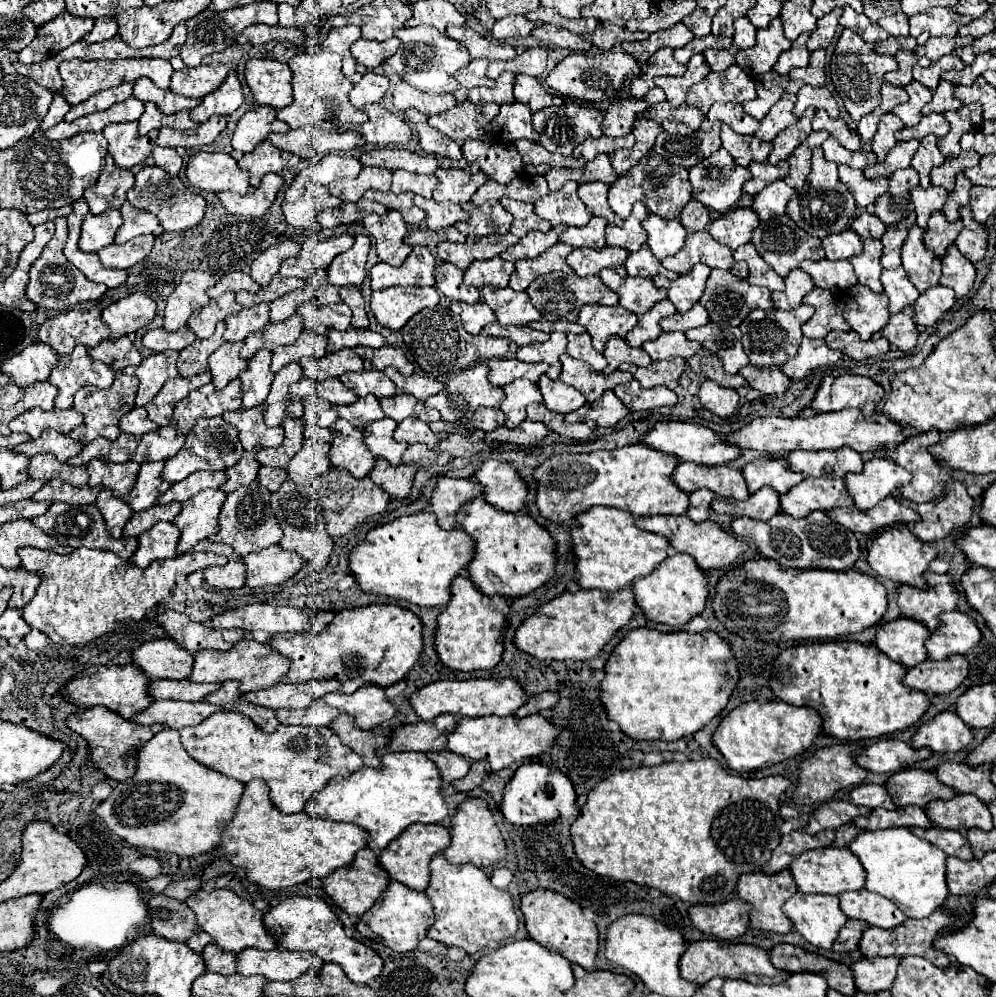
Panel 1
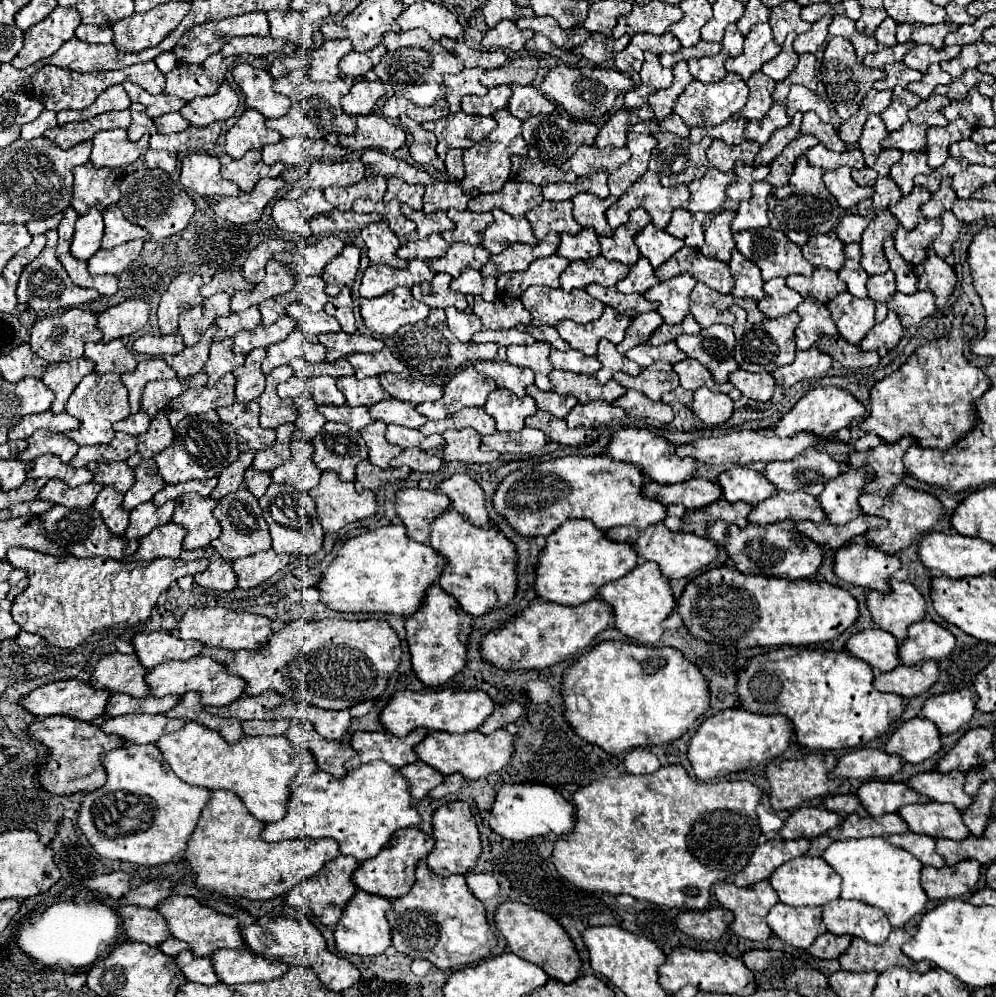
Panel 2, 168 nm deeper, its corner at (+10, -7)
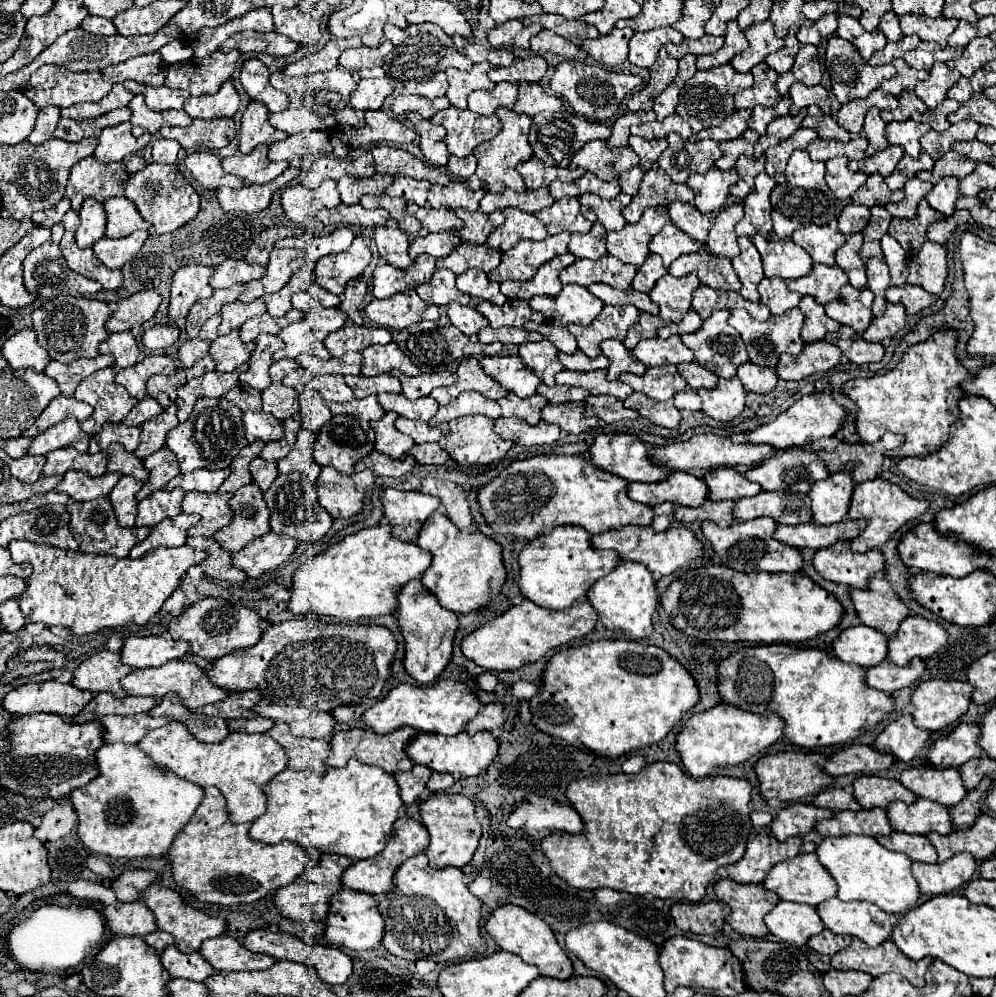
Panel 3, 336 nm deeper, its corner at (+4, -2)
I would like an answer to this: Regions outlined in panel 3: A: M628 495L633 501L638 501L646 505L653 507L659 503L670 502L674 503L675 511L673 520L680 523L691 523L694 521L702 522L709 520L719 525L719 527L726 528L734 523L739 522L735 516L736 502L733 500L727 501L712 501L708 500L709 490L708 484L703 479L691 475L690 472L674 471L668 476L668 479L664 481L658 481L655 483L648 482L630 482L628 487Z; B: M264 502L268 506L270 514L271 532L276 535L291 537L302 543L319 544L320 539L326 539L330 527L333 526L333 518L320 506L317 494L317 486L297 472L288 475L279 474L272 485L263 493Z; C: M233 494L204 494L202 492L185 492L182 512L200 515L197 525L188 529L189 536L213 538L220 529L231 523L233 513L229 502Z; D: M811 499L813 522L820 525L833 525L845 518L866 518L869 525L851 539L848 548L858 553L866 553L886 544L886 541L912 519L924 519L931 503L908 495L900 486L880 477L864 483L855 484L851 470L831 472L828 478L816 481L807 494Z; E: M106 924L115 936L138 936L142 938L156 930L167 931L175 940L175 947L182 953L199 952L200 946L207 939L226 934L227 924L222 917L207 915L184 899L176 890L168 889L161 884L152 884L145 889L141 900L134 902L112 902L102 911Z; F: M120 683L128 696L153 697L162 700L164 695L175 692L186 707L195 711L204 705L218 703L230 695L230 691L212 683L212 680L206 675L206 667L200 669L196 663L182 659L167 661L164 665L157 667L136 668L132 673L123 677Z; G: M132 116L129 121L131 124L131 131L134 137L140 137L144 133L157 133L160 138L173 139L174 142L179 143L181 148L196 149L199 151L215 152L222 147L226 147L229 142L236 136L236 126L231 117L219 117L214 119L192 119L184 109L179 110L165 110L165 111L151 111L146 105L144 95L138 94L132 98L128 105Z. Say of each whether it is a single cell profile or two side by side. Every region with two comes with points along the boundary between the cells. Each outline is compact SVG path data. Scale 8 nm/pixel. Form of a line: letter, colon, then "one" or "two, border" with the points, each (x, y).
A: two, border (707, 500), (694, 507), (685, 505), (675, 506)
B: one
C: one
D: two, border (855, 484), (850, 501), (847, 517)
E: two, border (141, 899), (151, 911), (158, 929)
F: one
G: two, border (193, 120), (187, 126), (166, 125), (157, 131)

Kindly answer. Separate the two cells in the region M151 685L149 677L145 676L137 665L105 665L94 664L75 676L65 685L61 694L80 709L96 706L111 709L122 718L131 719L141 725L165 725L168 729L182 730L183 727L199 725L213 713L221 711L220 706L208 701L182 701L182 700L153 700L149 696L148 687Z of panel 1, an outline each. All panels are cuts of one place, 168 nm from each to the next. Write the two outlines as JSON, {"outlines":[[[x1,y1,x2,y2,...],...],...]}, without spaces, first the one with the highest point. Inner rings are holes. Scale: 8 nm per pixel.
{"outlines":[[[94,664,83,672,75,676,65,685,61,694,67,698,68,702,73,703,80,709,92,708,96,706,111,709,118,713,122,718,131,719,134,714,142,713,148,709,149,704,155,702,152,696,149,696,148,687,151,685,149,677,145,676,137,665,105,665]],[[155,700,149,704,148,709,142,713,134,714,131,721,141,725,165,725,168,729,182,730,183,727,199,725,204,719,213,713,221,711,220,706,208,703,208,701,182,701,182,700]]]}

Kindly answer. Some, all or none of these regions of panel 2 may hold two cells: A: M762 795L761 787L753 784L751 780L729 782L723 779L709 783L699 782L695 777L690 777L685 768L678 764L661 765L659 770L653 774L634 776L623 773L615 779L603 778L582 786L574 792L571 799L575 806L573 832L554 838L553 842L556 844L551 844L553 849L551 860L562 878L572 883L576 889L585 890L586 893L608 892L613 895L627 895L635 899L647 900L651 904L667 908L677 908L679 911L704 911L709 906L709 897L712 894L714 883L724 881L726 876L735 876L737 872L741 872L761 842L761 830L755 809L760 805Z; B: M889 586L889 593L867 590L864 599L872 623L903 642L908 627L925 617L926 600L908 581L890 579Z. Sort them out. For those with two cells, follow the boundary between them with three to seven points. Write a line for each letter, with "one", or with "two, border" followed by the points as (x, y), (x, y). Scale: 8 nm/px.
A: one
B: one

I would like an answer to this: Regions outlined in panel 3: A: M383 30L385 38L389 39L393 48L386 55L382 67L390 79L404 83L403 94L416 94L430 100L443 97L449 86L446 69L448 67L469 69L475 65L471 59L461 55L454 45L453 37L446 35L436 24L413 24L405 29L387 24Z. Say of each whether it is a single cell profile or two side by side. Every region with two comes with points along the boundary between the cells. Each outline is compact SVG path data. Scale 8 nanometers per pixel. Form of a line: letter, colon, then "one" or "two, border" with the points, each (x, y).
A: one

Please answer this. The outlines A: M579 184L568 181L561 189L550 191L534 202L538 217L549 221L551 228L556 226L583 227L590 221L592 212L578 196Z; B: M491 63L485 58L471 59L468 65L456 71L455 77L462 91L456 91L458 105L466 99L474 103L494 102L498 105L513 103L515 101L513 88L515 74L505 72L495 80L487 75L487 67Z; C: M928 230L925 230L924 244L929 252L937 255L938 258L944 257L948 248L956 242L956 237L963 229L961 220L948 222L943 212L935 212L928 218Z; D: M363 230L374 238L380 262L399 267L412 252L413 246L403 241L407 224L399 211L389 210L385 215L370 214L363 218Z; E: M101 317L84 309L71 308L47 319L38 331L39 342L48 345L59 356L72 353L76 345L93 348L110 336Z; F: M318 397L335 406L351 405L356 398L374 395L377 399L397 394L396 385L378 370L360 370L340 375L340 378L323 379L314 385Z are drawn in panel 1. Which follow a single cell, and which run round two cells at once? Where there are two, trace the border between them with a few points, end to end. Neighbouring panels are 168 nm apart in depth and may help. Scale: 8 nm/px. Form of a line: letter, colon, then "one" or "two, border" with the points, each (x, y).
A: one
B: two, border (495, 80), (491, 86), (473, 86), (468, 90)
C: one
D: one
E: one
F: two, border (339, 378), (347, 387), (357, 397)

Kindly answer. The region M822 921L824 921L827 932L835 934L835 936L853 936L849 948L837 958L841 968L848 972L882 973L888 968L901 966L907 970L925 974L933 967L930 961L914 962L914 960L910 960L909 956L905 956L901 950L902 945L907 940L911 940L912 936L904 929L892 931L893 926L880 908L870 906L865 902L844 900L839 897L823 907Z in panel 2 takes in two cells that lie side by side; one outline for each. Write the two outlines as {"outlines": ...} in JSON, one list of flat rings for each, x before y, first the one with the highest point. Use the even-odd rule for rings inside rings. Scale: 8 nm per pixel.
{"outlines":[[[840,897,823,907,822,921,835,936,850,935,869,944,884,944,893,927,880,908]],[[906,930,891,931,884,944,869,944,862,938,853,937,849,948,840,955,838,962,848,972,878,972,901,966,919,974,925,974,933,965,930,961,914,962,902,952,902,945,912,936]]]}

